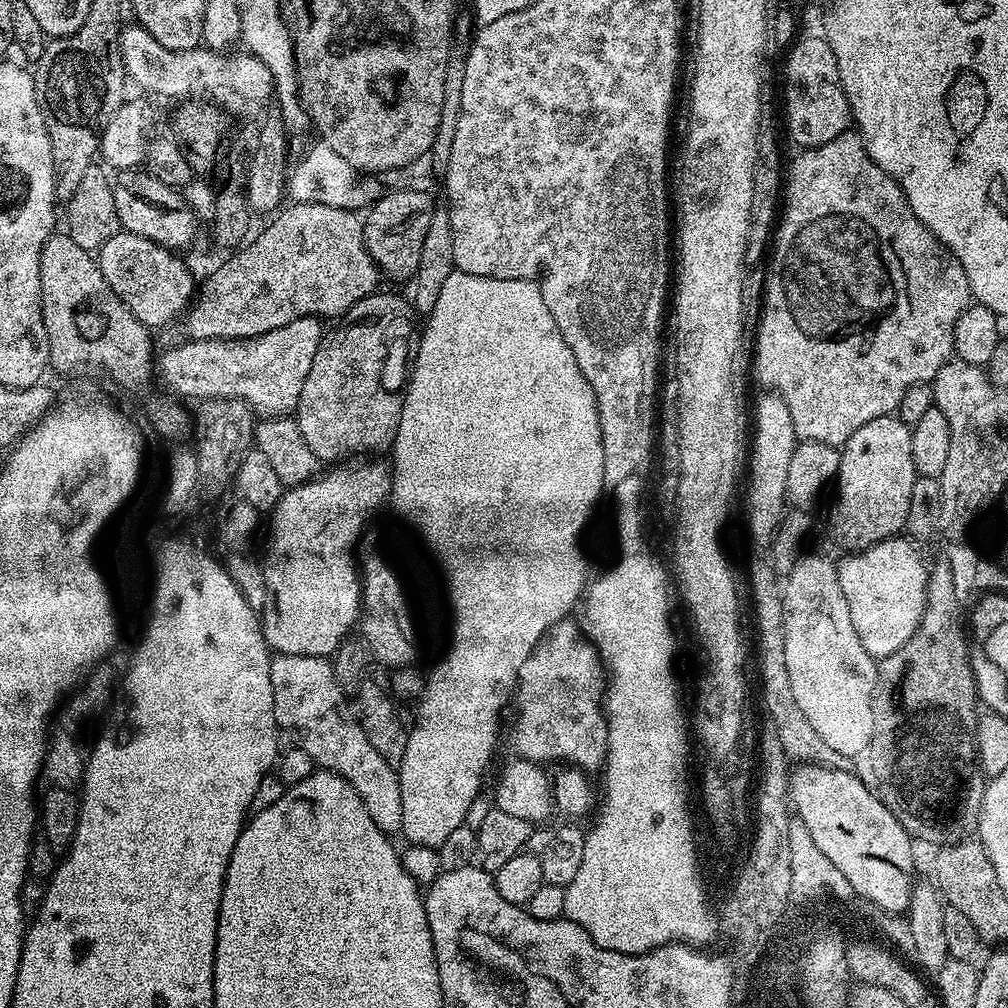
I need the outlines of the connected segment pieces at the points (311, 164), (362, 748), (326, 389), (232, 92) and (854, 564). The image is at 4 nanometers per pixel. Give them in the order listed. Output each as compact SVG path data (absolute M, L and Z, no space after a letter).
M316 142L316 145L301 158L300 165L291 169L286 180L286 191L288 190L292 195L291 199L297 204L321 204L359 213L371 208L380 199L382 189L376 180L379 179L358 178L356 169L349 166L346 158L334 154L334 150L328 144Z
M272 656L270 666L270 686L274 690L274 706L276 707L277 725L285 733L292 735L292 740L299 751L311 758L313 765L323 771L333 772L341 776L349 786L362 798L370 818L374 818L374 826L389 834L400 832L402 826L402 790L397 769L370 746L370 738L362 730L359 719L355 715L348 716L348 708L344 705L346 696L341 692L338 678L335 676L333 661L322 656Z
M385 290L377 291L375 294L368 296L365 300L359 302L346 313L347 319L352 319L345 328L340 328L336 333L329 335L323 341L318 350L318 354L314 354L314 366L310 366L310 374L306 374L306 382L302 382L302 394L296 403L296 410L294 419L298 430L301 432L302 438L305 439L306 444L316 456L317 461L324 462L324 460L332 460L328 462L340 462L343 456L352 456L355 452L368 452L364 454L380 454L380 451L391 449L394 438L398 434L398 422L402 418L402 406L404 405L403 399L399 395L396 396L392 392L387 392L384 389L384 384L380 379L384 376L384 363L388 360L388 347L396 340L396 331L400 328L400 316L404 316L410 312L409 301L403 300L400 296L391 296L390 293L384 292Z
M132 22L125 25L120 33L120 49L123 54L125 75L142 89L166 96L168 98L192 98L204 102L212 102L222 106L232 106L236 98L240 98L246 104L262 104L274 92L273 75L270 68L261 59L249 52L234 54L235 52L221 52L207 46L201 46L194 50L172 51L167 50L160 42L151 37L139 24Z
M893 538L859 554L845 555L845 560L839 561L836 573L846 596L846 606L850 606L854 630L858 630L862 646L874 658L889 656L906 646L922 622L930 568L924 565L918 549L911 539Z

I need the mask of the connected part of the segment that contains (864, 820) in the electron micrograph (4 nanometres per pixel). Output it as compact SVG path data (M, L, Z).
M800 764L799 767L791 773L790 776L790 804L794 809L795 815L798 819L805 824L806 828L810 832L812 838L814 838L815 845L818 846L822 854L830 858L834 862L834 866L838 866L842 870L842 875L853 886L853 890L857 897L863 900L868 900L873 903L874 906L880 906L882 910L895 914L904 914L908 911L908 903L912 901L912 890L914 887L914 879L912 880L912 867L915 866L916 860L912 857L912 847L914 847L914 841L911 836L908 835L908 831L904 829L902 825L894 818L894 814L890 814L890 810L881 802L879 796L867 783L864 784L858 777L854 776L850 770L843 770L841 768L822 768L819 764Z

